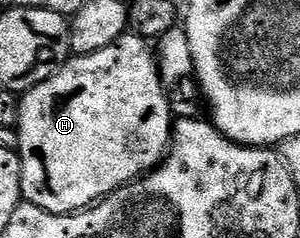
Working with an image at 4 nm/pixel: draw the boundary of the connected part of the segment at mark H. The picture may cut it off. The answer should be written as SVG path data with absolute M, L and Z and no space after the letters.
M126 32L122 34L115 44L107 44L107 48L99 48L99 52L90 54L79 54L70 57L65 65L51 75L47 80L43 80L37 86L32 86L29 90L20 95L17 108L17 153L21 155L21 196L22 199L39 208L43 208L52 214L75 214L78 210L88 210L102 198L115 192L128 182L136 182L151 170L157 169L161 165L168 149L169 140L173 132L175 117L170 106L171 98L165 95L167 87L162 82L158 70L158 59L155 57L155 50L146 39L140 38L138 34Z

